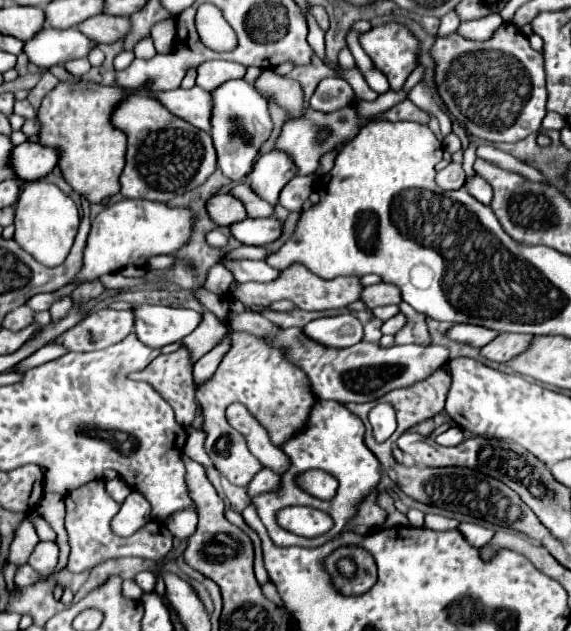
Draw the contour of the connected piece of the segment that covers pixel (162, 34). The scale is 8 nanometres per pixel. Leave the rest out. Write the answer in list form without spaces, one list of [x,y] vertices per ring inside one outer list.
[[[165,19],[151,27],[151,37],[155,41],[157,53],[169,53],[175,45],[175,21]]]

